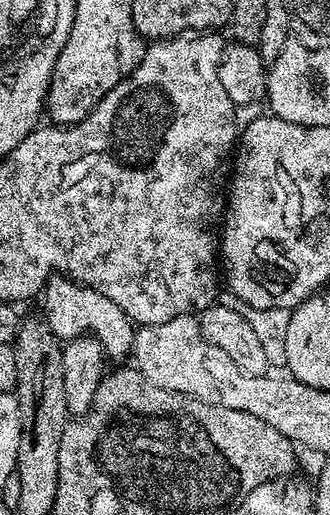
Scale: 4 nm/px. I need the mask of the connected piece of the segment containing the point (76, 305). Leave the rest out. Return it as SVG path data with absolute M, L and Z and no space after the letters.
M86 286L78 288L46 288L42 299L48 305L46 321L54 324L53 332L61 340L71 340L91 336L100 341L100 346L109 359L128 358L132 353L132 341L134 339L134 323L126 317L122 308L114 304L114 300L106 300L106 296L98 298L98 291L94 296L90 294L90 287L86 292Z

